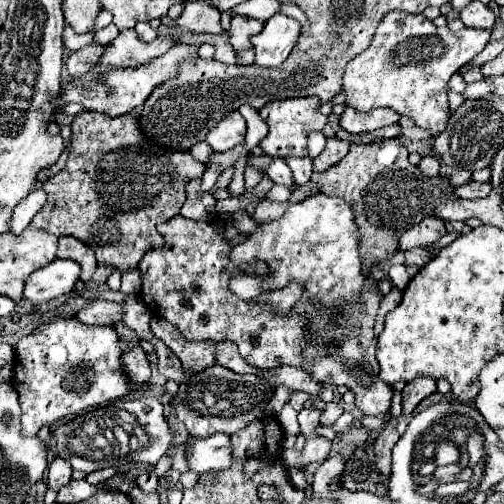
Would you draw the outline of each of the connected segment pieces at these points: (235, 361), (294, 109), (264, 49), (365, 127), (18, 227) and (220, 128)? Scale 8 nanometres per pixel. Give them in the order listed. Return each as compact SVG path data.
M219 342L217 344L217 352L215 352L215 364L225 366L237 374L247 374L247 372L259 372L259 368L247 364L239 352L237 352L237 344L233 342Z
M315 96L307 98L287 98L287 100L275 100L273 104L265 104L261 108L261 116L269 126L269 134L261 140L261 150L269 156L289 158L289 156L305 156L307 154L307 136L313 130L323 130L327 124L327 116L323 116L317 106L321 100Z
M275 14L263 26L263 30L251 36L255 48L255 64L277 68L285 62L297 44L301 34L301 24L285 14Z
M345 108L343 116L339 118L339 126L351 134L371 132L397 122L399 122L399 114L389 108L377 108L371 112L357 112L355 108Z
M41 190L30 192L14 209L13 216L9 223L9 232L20 235L29 225L33 216L41 210L41 206L45 204L47 194Z
M231 112L229 116L225 116L225 120L221 120L221 124L217 124L217 128L213 128L213 132L209 132L205 140L215 152L231 150L235 144L245 140L243 116L239 112Z

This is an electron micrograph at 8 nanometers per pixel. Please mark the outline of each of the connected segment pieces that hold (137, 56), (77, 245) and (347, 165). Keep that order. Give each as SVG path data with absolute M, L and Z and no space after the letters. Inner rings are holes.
M125 30L119 32L119 36L105 46L105 52L101 54L97 66L101 66L101 70L137 68L149 62L151 58L165 54L171 46L173 42L167 38L155 38L153 42L145 44L137 38L135 30Z
M59 236L57 258L75 260L81 266L81 280L83 282L87 282L97 268L95 254L89 250L89 246L85 246L81 240L77 240L73 236Z
M391 138L391 140L381 140L381 142L373 142L373 144L351 144L347 156L335 164L333 168L321 172L321 174L313 174L311 180L315 184L321 186L323 194L329 196L339 196L343 198L355 212L355 220L361 232L361 260L363 260L363 270L371 270L373 264L379 264L381 260L391 258L397 250L399 250L399 238L403 236L403 232L407 232L413 224L419 224L421 218L425 216L433 216L433 188L437 188L437 184L441 184L441 190L445 192L445 196L449 196L451 200L459 200L455 196L455 188L449 184L449 178L445 176L425 176L417 166L413 166L407 160L407 150L401 144L399 138Z

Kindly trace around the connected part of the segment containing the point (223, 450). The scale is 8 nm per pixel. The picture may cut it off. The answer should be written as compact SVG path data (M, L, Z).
M215 434L205 440L189 438L187 448L193 448L193 454L187 456L189 468L193 472L213 472L213 470L225 470L233 464L231 454L231 436L229 434Z

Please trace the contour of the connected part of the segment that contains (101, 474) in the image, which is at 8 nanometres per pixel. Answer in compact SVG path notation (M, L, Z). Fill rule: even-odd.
M105 468L105 470L97 470L97 472L91 472L85 480L89 482L89 484L101 484L101 482L105 482L105 480L109 480L113 474L117 474L117 470L115 468Z

